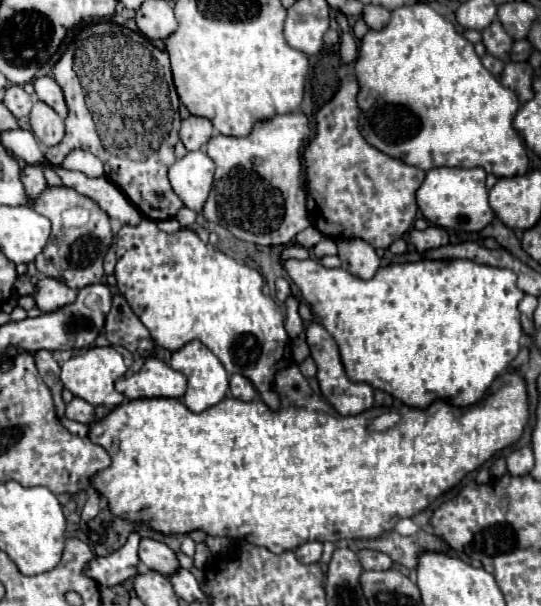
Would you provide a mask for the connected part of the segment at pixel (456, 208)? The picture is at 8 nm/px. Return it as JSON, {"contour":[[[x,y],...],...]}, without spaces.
{"contour":[[[431,168],[417,190],[417,206],[427,222],[463,232],[479,232],[495,216],[487,200],[483,168]]]}

